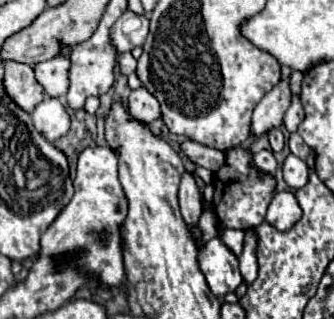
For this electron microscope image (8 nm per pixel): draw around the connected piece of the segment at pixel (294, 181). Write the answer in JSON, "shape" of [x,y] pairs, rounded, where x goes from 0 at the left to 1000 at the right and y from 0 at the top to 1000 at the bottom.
{"shape":[[[865,483],[853,495],[853,514],[847,514],[847,558],[859,571],[859,583],[871,589],[907,589],[919,577],[919,552],[925,552],[925,527],[907,502],[895,502],[889,489]]]}

